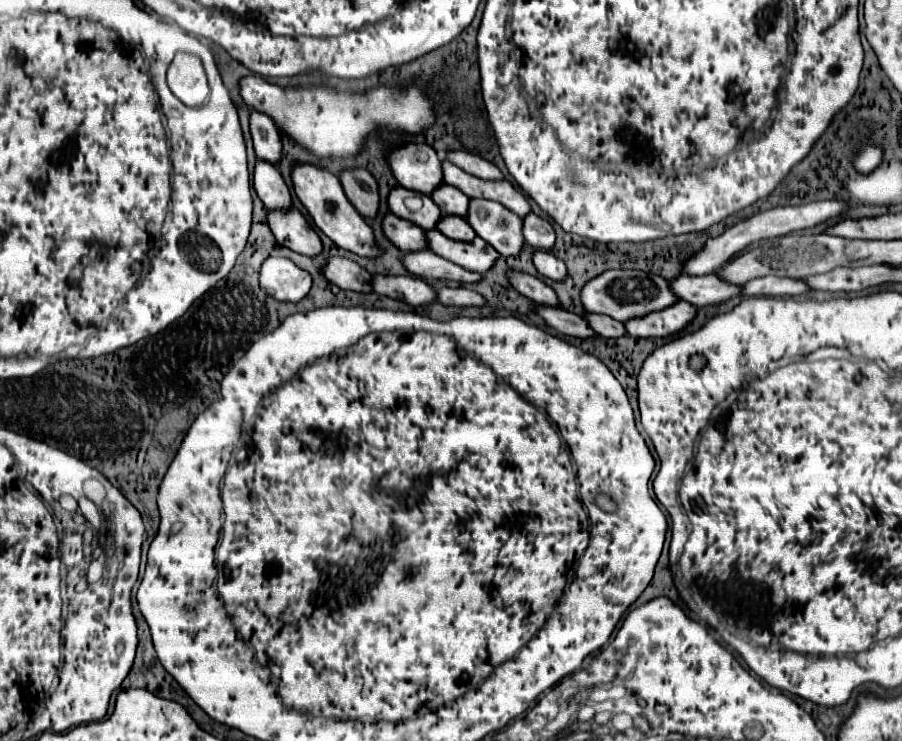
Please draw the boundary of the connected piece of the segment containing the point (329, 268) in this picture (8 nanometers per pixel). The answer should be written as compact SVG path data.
M329 257L327 263L321 267L323 275L337 287L341 289L351 289L351 291L371 291L371 275L359 267L355 261L345 259L345 257Z

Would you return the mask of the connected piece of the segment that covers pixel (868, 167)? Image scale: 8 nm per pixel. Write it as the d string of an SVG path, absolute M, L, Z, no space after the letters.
M867 145L855 159L855 167L859 173L871 173L881 163L881 149L875 145Z

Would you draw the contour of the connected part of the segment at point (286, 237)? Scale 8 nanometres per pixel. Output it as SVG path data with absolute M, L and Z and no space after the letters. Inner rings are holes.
M267 209L267 225L277 243L303 255L317 255L321 251L319 235L309 227L299 209Z

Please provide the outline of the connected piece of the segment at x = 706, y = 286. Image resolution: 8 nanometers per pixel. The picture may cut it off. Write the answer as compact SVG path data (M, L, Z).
M715 273L703 275L703 277L689 277L689 275L679 275L671 279L671 291L675 297L695 305L695 307L705 307L705 305L717 305L723 303L735 295L739 295L739 285L729 285L721 281Z

